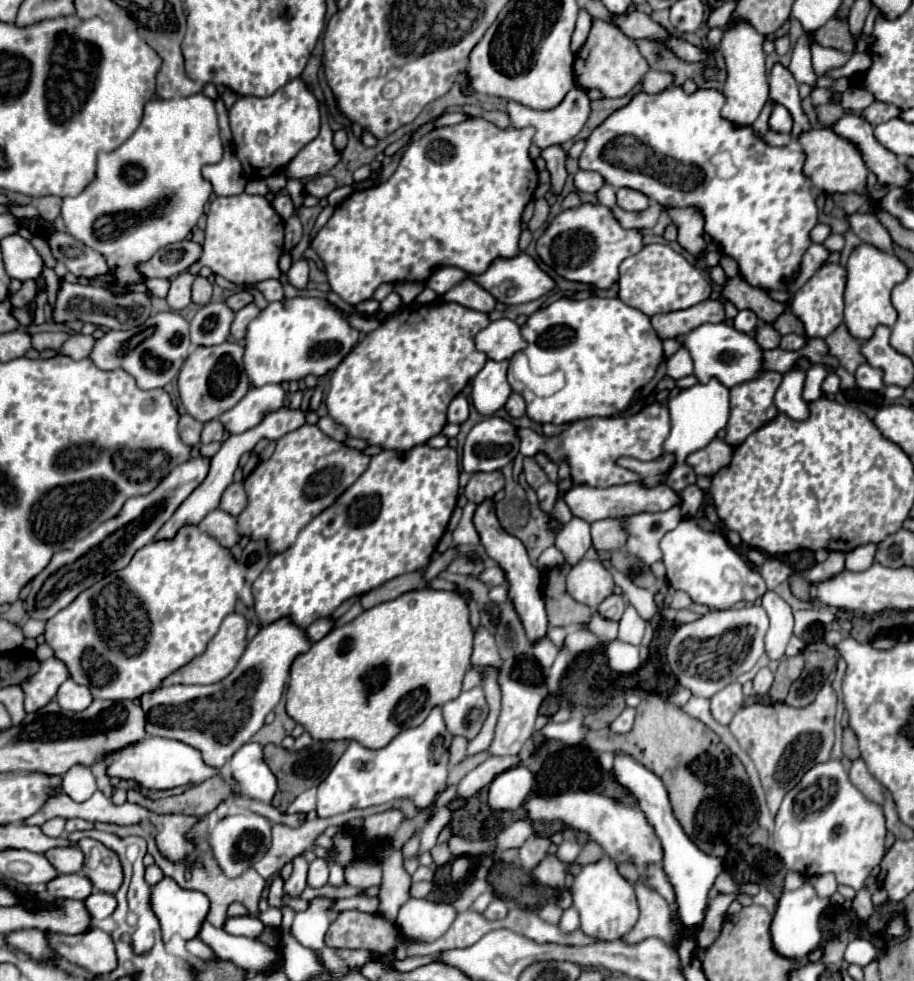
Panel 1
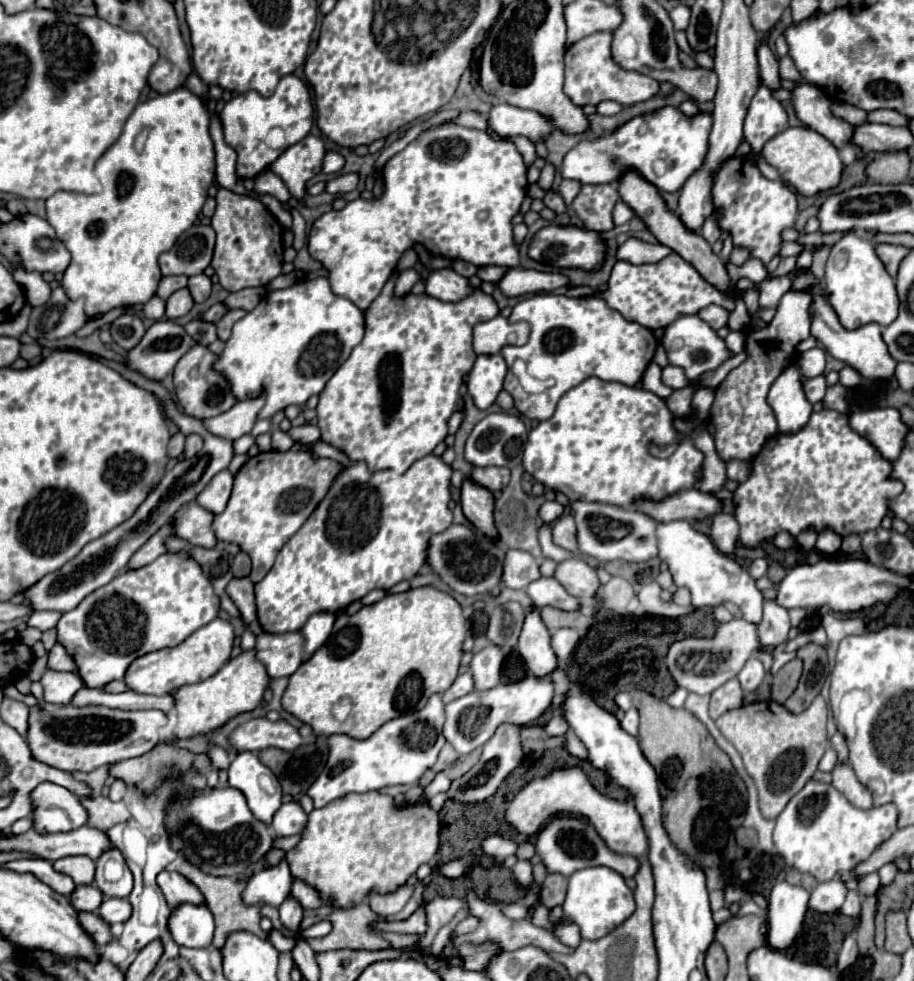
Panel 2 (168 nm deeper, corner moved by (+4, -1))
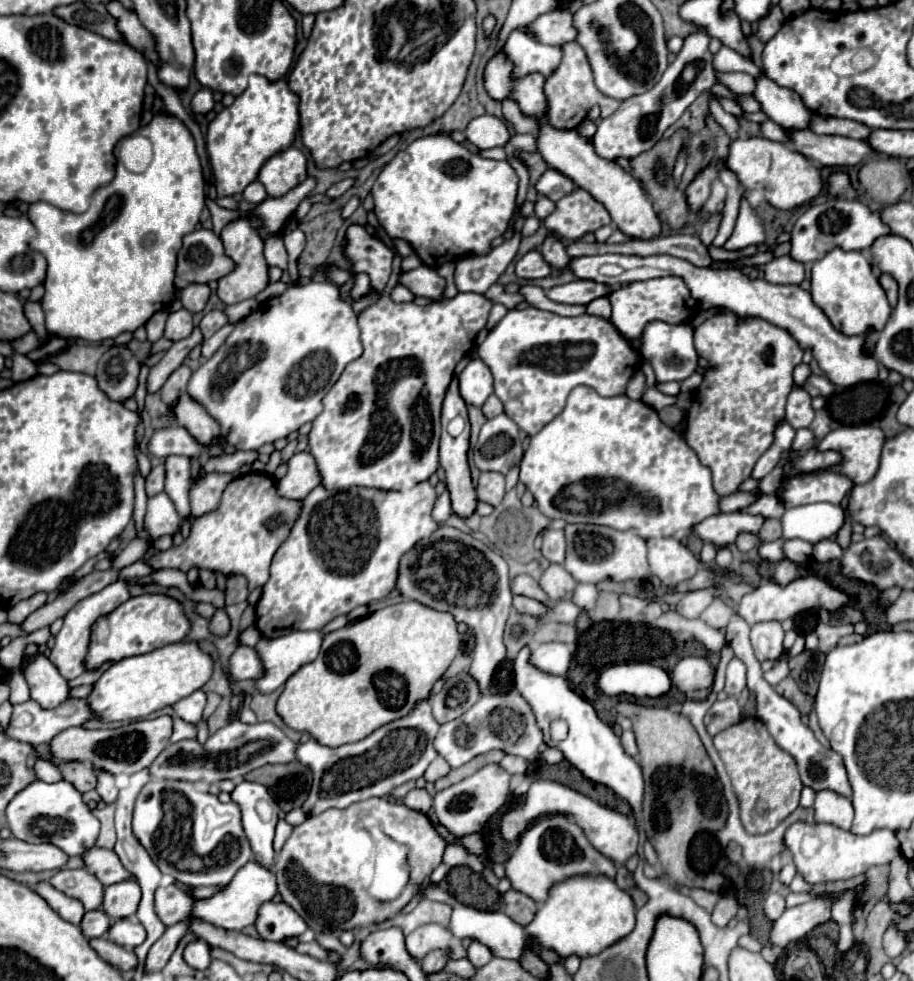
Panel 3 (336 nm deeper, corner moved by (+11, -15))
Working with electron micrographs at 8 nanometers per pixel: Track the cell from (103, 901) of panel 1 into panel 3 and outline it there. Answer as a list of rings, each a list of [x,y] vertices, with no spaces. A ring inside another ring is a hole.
[[[127,916],[127,918],[111,922],[111,926],[107,930],[107,938],[127,950],[133,950],[135,946],[139,946],[145,940],[145,932],[143,932],[143,926],[139,924],[139,920],[135,920],[135,916]]]

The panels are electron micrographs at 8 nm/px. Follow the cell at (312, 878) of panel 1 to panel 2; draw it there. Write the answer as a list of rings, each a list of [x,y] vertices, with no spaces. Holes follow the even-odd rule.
[[[294,880],[292,890],[290,890],[290,896],[292,896],[302,908],[308,908],[308,910],[314,910],[314,908],[320,908],[320,906],[322,906],[318,892],[316,892],[312,886],[306,886],[306,882],[302,882],[302,880]]]

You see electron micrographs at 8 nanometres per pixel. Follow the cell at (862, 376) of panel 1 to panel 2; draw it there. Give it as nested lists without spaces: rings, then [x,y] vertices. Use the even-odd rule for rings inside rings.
[[[844,366],[840,372],[838,372],[838,376],[840,376],[840,384],[842,386],[846,386],[846,388],[852,388],[852,386],[858,386],[860,384],[860,374],[854,370],[854,368],[850,368],[850,366]]]

